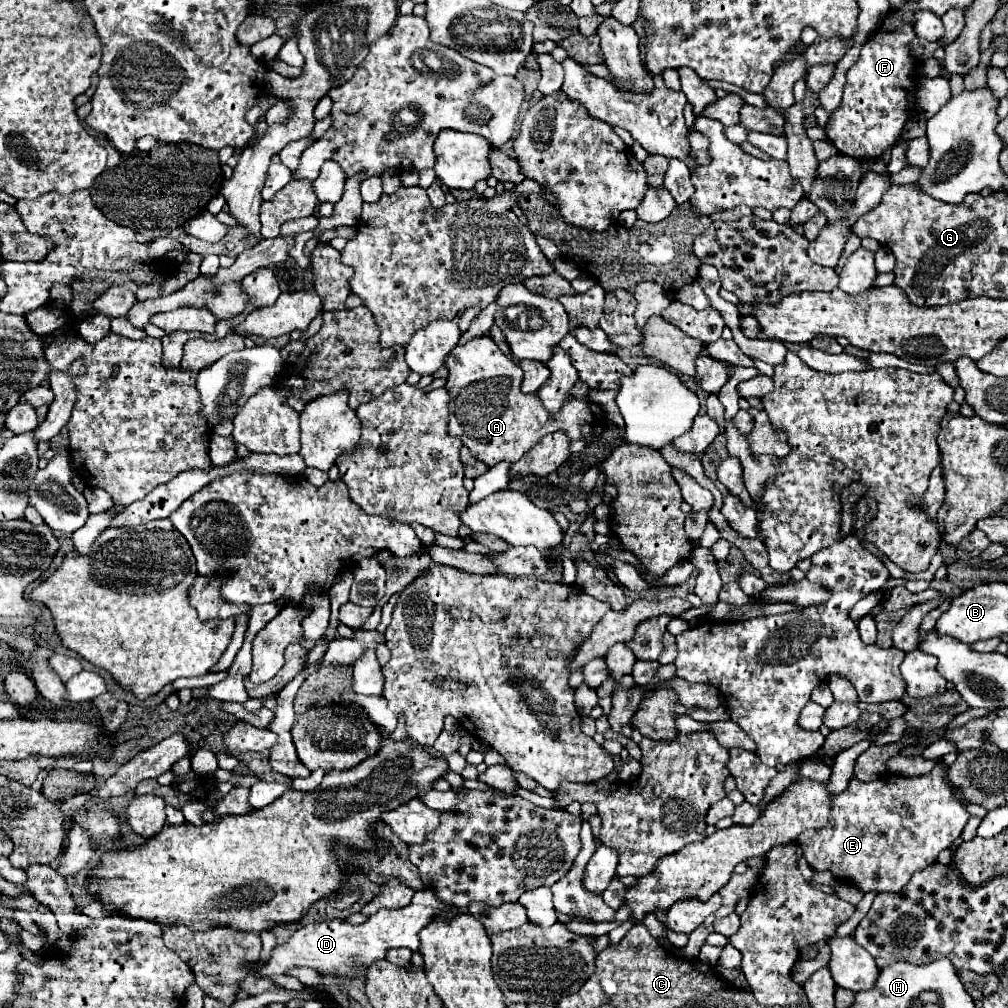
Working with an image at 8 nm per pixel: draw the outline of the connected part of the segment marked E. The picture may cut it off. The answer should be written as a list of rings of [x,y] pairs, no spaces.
[[[940,764],[934,766],[932,772],[928,772],[928,774],[924,774],[924,776],[916,776],[916,778],[906,778],[906,776],[880,776],[880,778],[876,778],[876,780],[872,780],[872,782],[860,782],[860,780],[854,778],[854,780],[850,782],[850,786],[848,786],[846,792],[842,792],[842,794],[838,794],[838,796],[832,798],[830,806],[832,806],[832,814],[830,814],[828,826],[824,826],[824,828],[820,828],[820,830],[806,830],[806,832],[802,832],[800,838],[798,838],[798,844],[804,848],[806,860],[808,860],[808,864],[812,866],[812,870],[816,870],[816,872],[830,870],[834,878],[838,878],[838,880],[842,880],[842,878],[844,878],[844,880],[850,880],[850,882],[854,882],[854,886],[858,886],[862,892],[900,892],[900,890],[908,884],[908,880],[912,878],[914,872],[924,870],[924,866],[928,866],[928,864],[934,864],[938,852],[944,850],[944,848],[950,848],[950,846],[954,844],[954,840],[960,836],[962,828],[966,826],[966,822],[968,822],[968,818],[970,818],[970,814],[966,812],[964,802],[956,796],[956,790],[946,782],[946,768],[940,766]]]

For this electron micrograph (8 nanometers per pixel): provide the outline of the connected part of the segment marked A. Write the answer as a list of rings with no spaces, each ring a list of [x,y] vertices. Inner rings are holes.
[[[490,336],[472,338],[466,344],[458,344],[448,354],[444,364],[448,368],[446,390],[450,394],[448,434],[460,438],[462,444],[470,450],[470,454],[490,468],[496,466],[498,462],[518,462],[530,450],[530,446],[534,446],[540,438],[544,438],[546,434],[556,432],[556,430],[566,432],[570,442],[584,440],[588,444],[592,440],[596,440],[604,430],[604,424],[606,424],[604,410],[600,404],[592,402],[590,398],[580,400],[580,398],[568,396],[568,402],[564,402],[564,406],[556,414],[548,414],[548,410],[544,410],[544,404],[540,402],[538,394],[524,394],[520,390],[520,366],[516,362],[512,362],[506,354],[502,354],[502,350],[494,344],[494,340]]]

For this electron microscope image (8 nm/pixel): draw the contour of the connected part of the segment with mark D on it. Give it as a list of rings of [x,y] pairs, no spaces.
[[[418,890],[412,898],[412,902],[406,908],[382,908],[376,914],[372,914],[364,924],[354,926],[342,920],[328,920],[320,924],[308,924],[292,934],[292,938],[286,944],[280,944],[272,950],[272,958],[266,966],[254,966],[254,972],[260,976],[278,976],[286,974],[288,968],[294,966],[308,966],[318,972],[336,972],[336,974],[348,974],[352,966],[368,968],[372,962],[382,960],[386,956],[386,950],[406,946],[410,950],[418,950],[418,934],[428,922],[444,916],[446,920],[452,920],[456,914],[460,914],[460,908],[440,902],[434,890]]]

